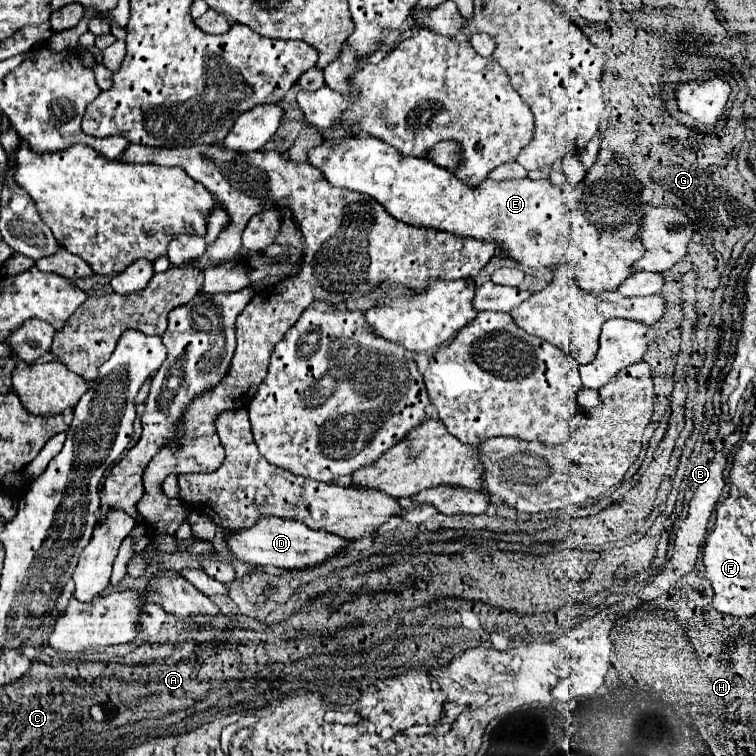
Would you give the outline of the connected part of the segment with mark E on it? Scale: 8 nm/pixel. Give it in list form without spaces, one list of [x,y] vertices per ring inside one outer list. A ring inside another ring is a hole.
[[[345,136],[333,142],[323,140],[321,146],[309,150],[309,162],[323,172],[329,184],[375,198],[393,218],[405,224],[447,230],[463,238],[497,240],[505,254],[531,268],[553,268],[559,262],[567,262],[577,274],[577,284],[589,294],[617,290],[619,282],[631,276],[629,266],[633,264],[633,260],[643,256],[643,246],[639,242],[639,220],[643,216],[643,202],[637,194],[633,194],[629,186],[629,174],[625,172],[627,166],[621,166],[617,162],[595,162],[585,180],[573,186],[573,192],[571,184],[557,188],[549,180],[533,182],[529,178],[509,182],[487,180],[477,190],[473,190],[457,180],[449,170],[439,168],[429,160],[403,158],[393,146],[371,136]]]

